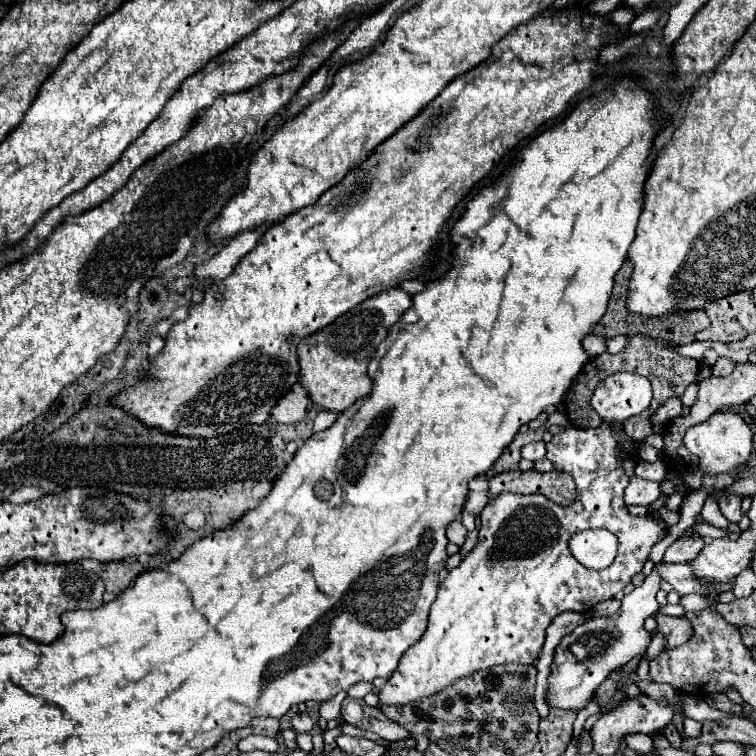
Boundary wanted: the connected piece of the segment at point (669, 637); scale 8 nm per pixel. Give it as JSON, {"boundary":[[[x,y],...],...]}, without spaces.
{"boundary":[[[656,613],[656,633],[662,633],[666,639],[666,649],[678,647],[692,637],[692,627],[686,617],[668,617],[664,613]]]}

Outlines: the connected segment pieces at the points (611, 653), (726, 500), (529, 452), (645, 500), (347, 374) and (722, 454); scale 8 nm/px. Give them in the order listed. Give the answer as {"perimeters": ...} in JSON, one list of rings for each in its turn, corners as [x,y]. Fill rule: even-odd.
{"perimeters":[[[[654,567],[640,587],[624,595],[622,607],[618,613],[610,617],[592,617],[560,641],[560,645],[556,647],[556,657],[554,657],[554,663],[550,665],[550,677],[548,677],[548,705],[550,707],[580,711],[582,707],[586,707],[596,687],[614,669],[624,667],[634,657],[644,657],[652,641],[652,633],[648,633],[642,625],[646,617],[654,615],[660,609],[656,601],[656,591],[660,589],[660,583],[662,583],[660,573]]],[[[730,495],[730,497],[722,497],[722,499],[718,499],[720,511],[722,511],[722,515],[724,515],[730,523],[740,523],[740,517],[742,517],[740,501],[742,501],[742,499],[736,497],[736,495]]],[[[536,441],[536,443],[530,443],[530,445],[522,447],[522,459],[538,461],[538,459],[544,459],[544,455],[546,455],[544,441]]],[[[632,477],[630,485],[624,491],[624,503],[650,507],[660,495],[662,495],[662,491],[660,491],[658,483],[652,483],[652,481],[646,481],[640,477]]],[[[392,287],[366,299],[328,327],[302,339],[302,343],[298,345],[298,381],[308,391],[310,401],[320,409],[342,413],[352,407],[352,403],[366,397],[372,391],[372,381],[366,375],[366,367],[382,339],[388,335],[388,329],[402,317],[402,313],[410,305],[410,295],[398,287]]],[[[716,411],[710,419],[686,431],[684,445],[692,455],[700,459],[700,469],[704,473],[730,473],[734,467],[748,461],[754,445],[752,437],[754,437],[754,431],[742,415],[734,411]]]]}

